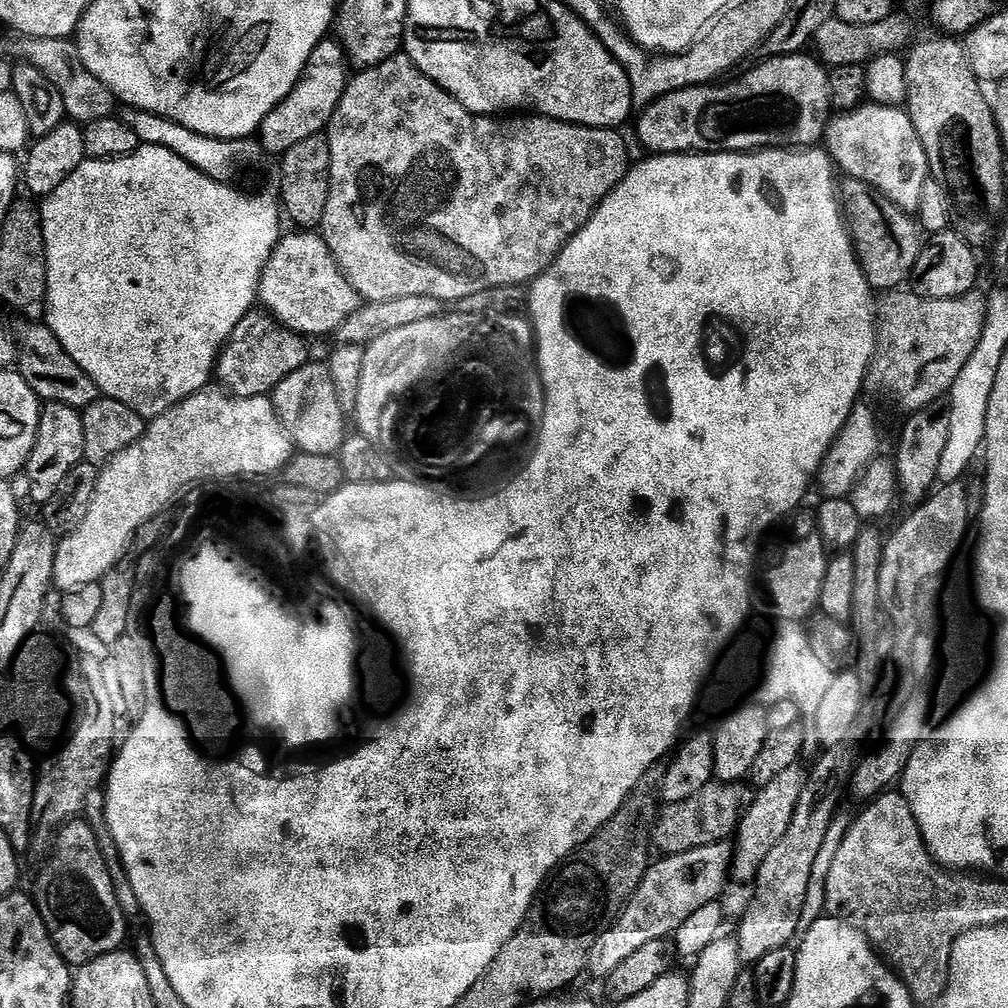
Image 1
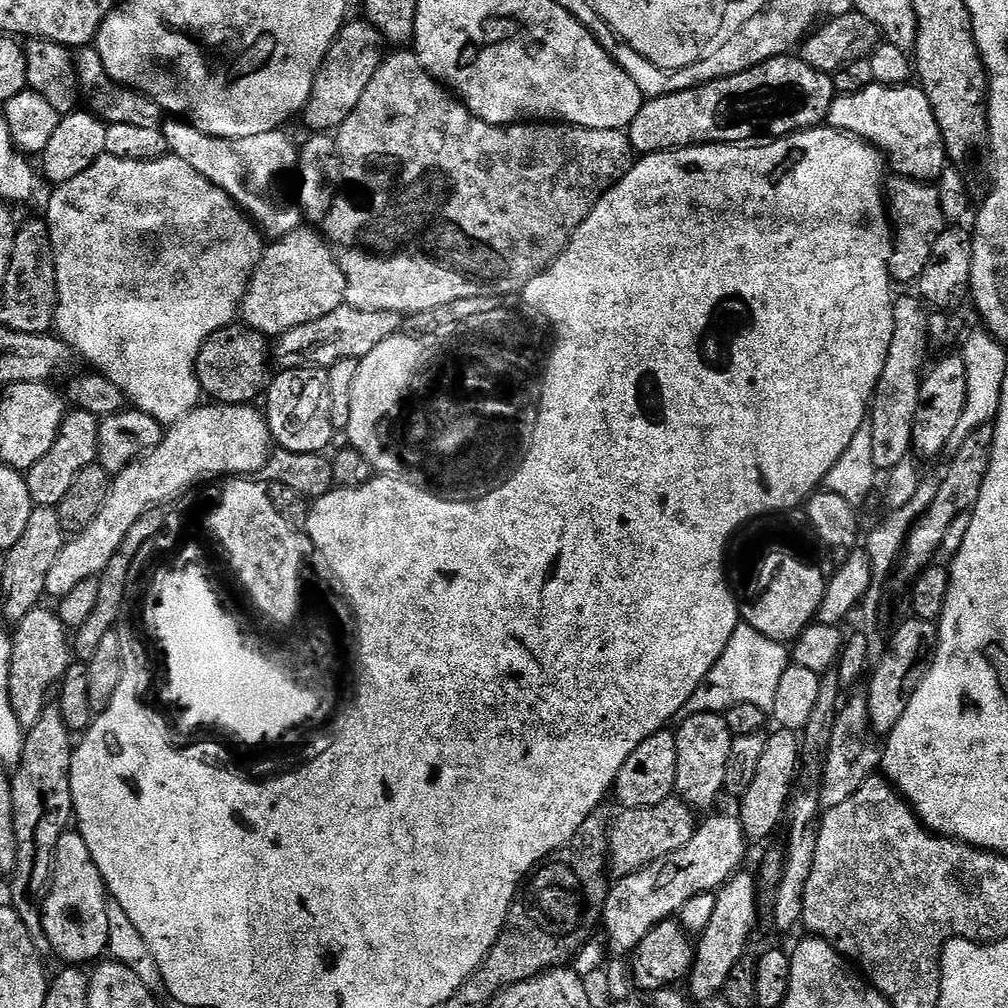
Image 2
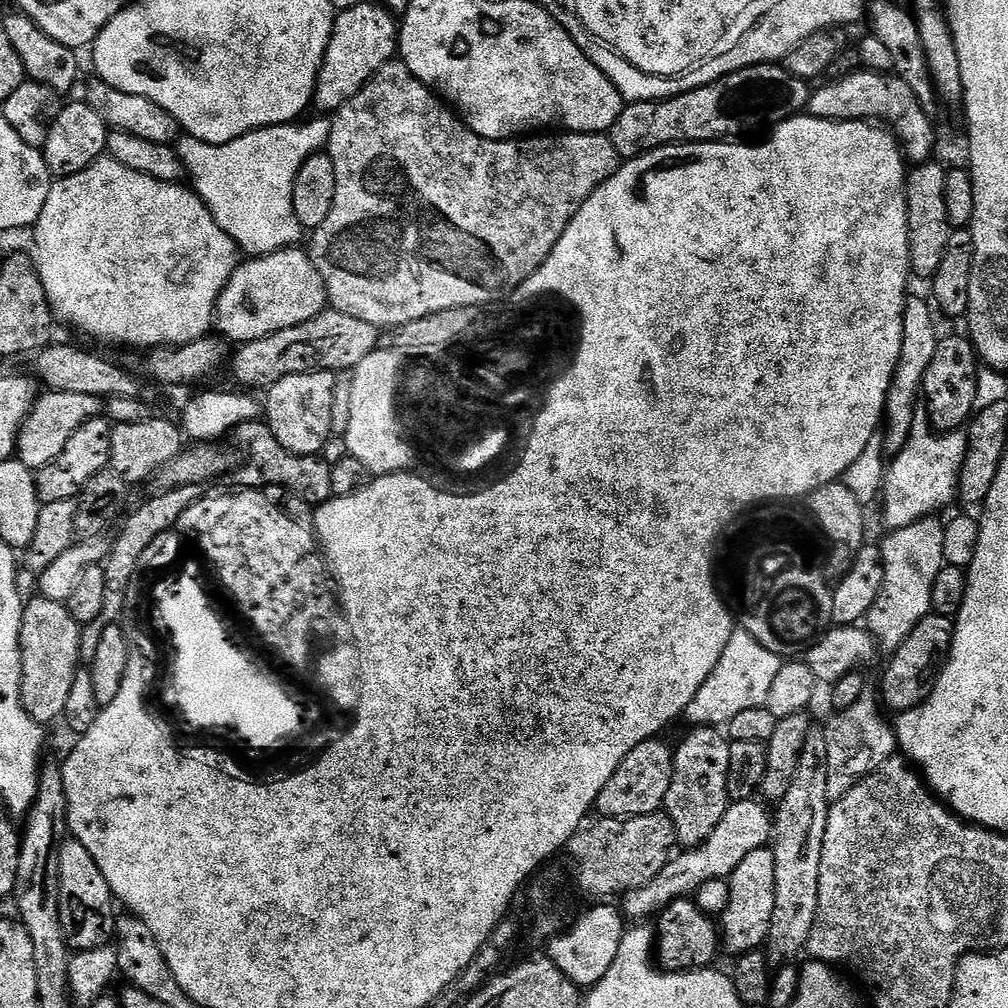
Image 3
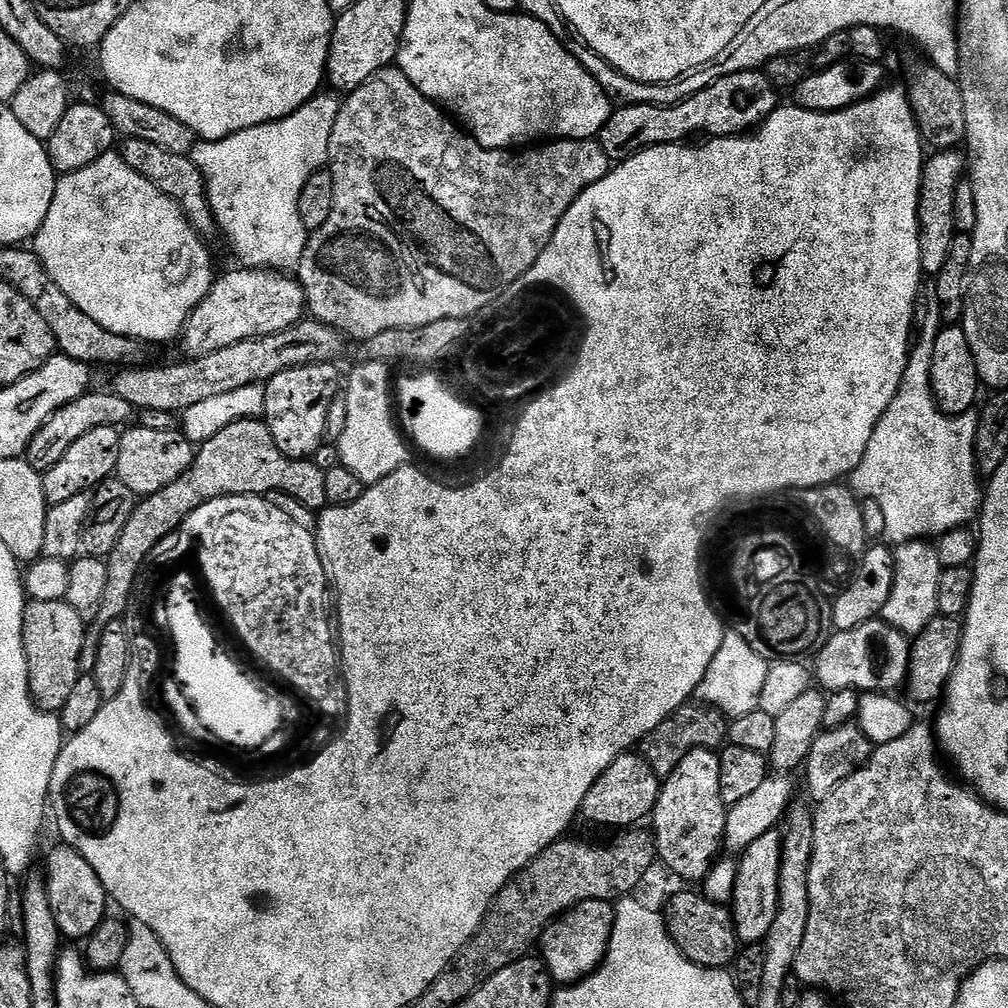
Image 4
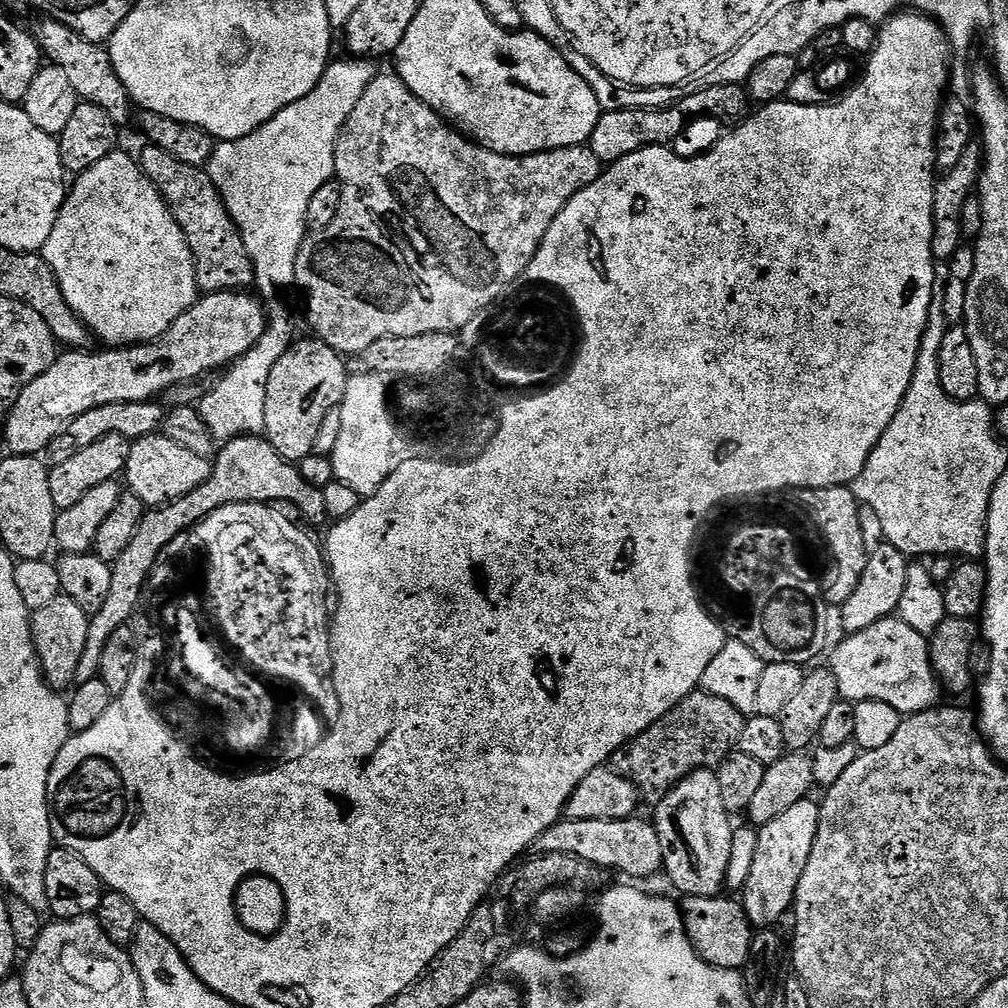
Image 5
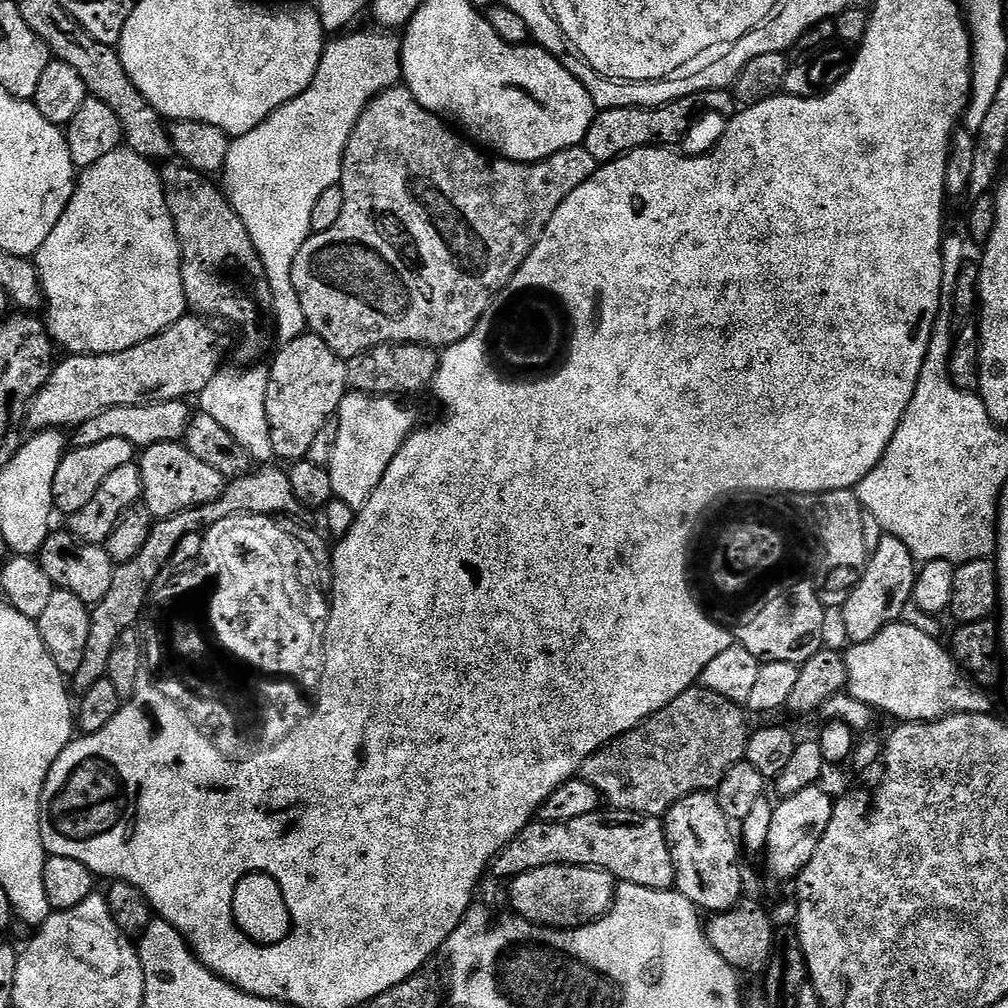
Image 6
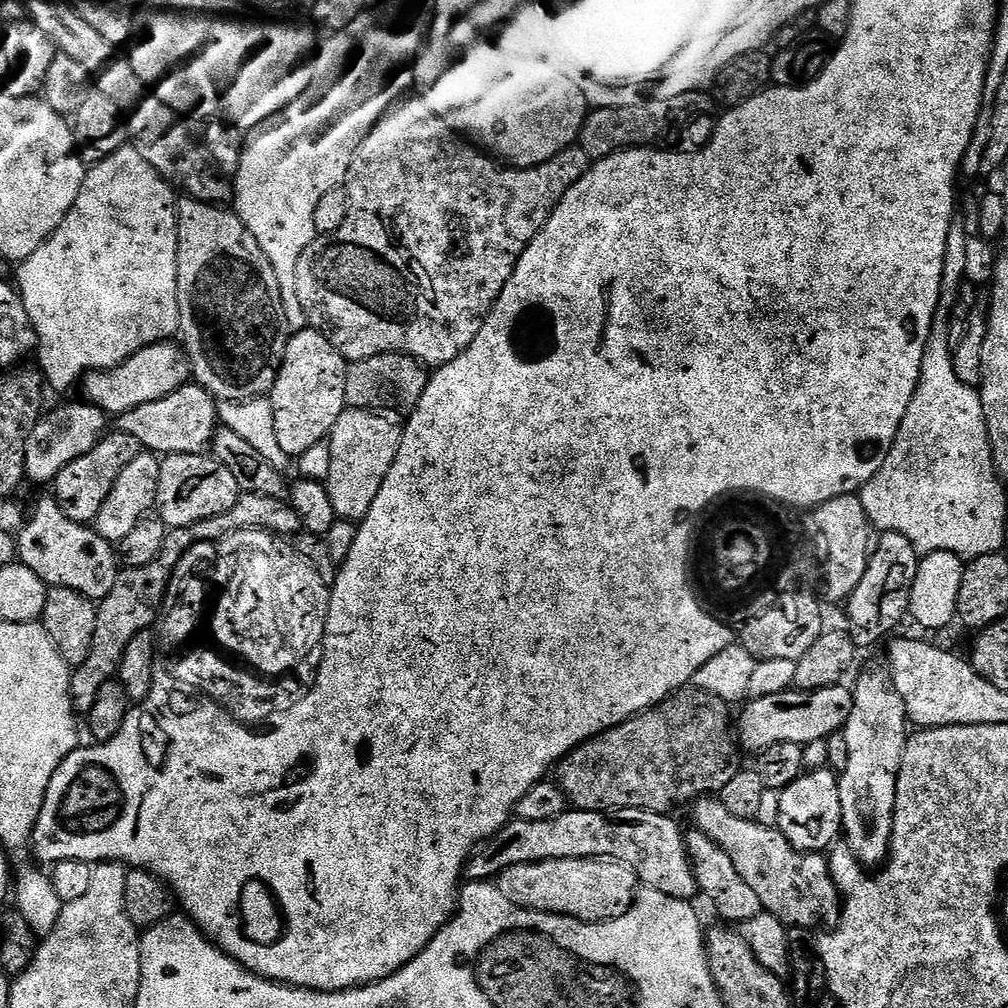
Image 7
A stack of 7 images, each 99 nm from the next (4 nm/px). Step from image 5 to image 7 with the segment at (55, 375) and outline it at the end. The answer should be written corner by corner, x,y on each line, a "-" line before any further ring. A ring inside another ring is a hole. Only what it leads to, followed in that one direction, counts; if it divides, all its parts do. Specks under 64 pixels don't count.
179,343
151,344
135,352
116,368
110,368
107,372
85,374
82,377
82,396
87,403
100,408
109,417
119,418
124,412
134,410
138,406
146,406
146,402
158,402
158,398
166,398
166,394
189,383
191,374
192,365

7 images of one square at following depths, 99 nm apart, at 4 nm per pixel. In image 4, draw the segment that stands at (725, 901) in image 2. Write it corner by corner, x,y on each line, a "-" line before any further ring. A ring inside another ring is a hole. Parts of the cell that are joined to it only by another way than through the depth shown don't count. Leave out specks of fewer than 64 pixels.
773,830
762,834
739,857
737,884
734,886
730,911
741,945
759,944
770,934
780,901
780,863
784,849
784,836

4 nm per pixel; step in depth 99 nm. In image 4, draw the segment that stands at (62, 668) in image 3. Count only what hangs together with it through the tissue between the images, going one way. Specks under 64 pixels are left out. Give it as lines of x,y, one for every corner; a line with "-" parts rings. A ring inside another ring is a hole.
67,599
58,602
28,600
25,603
22,638
28,667
28,689
36,707
43,712
59,714
70,699
74,686
78,686
82,675
80,659
84,653
85,631
86,622
78,618
78,610
74,610

